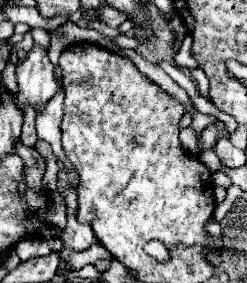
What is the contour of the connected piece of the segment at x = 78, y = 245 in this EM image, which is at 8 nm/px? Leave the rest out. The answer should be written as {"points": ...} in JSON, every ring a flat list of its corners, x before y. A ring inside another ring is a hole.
{"points":[[76,189,65,191,64,202,67,212,67,226,65,230,59,234,59,240,63,244,63,248,75,250,75,252,83,252,87,250,91,244,97,242,93,230,89,224,79,224,76,218,78,208,78,194]]}

